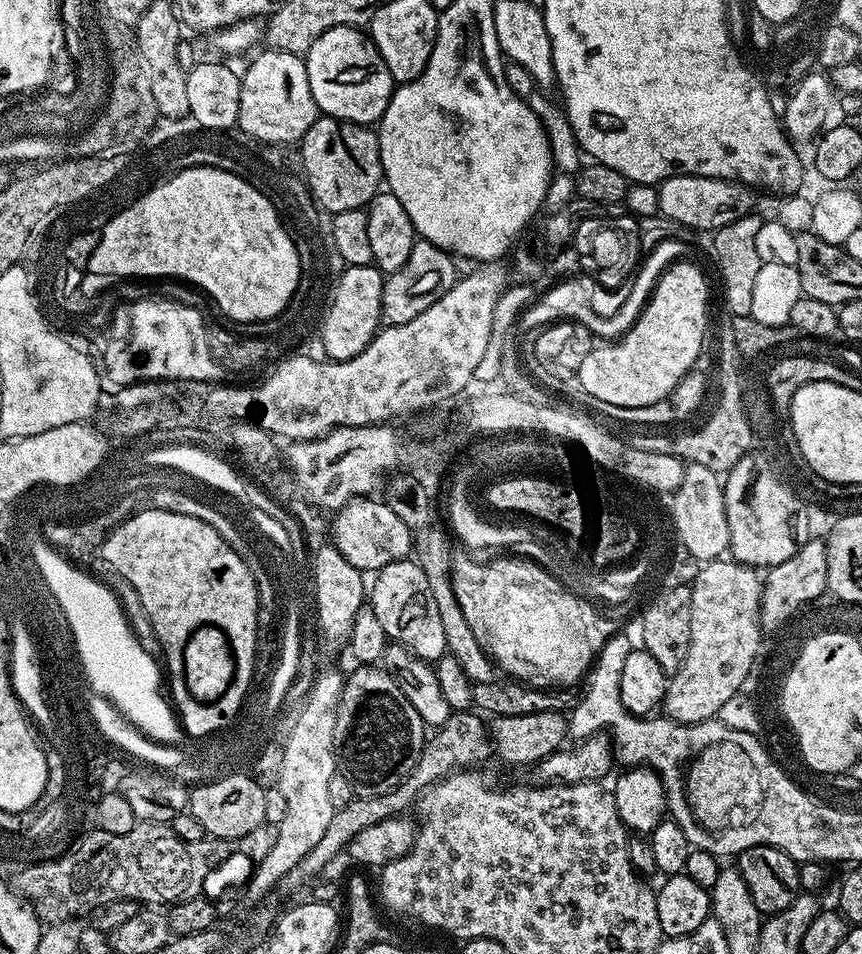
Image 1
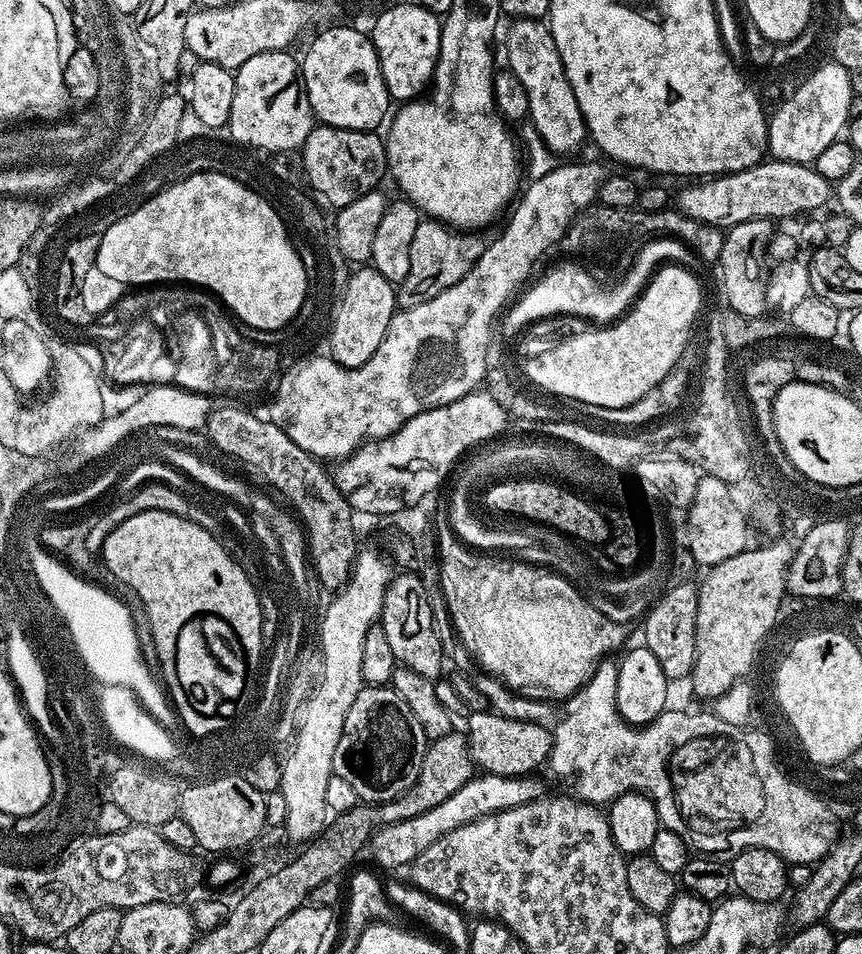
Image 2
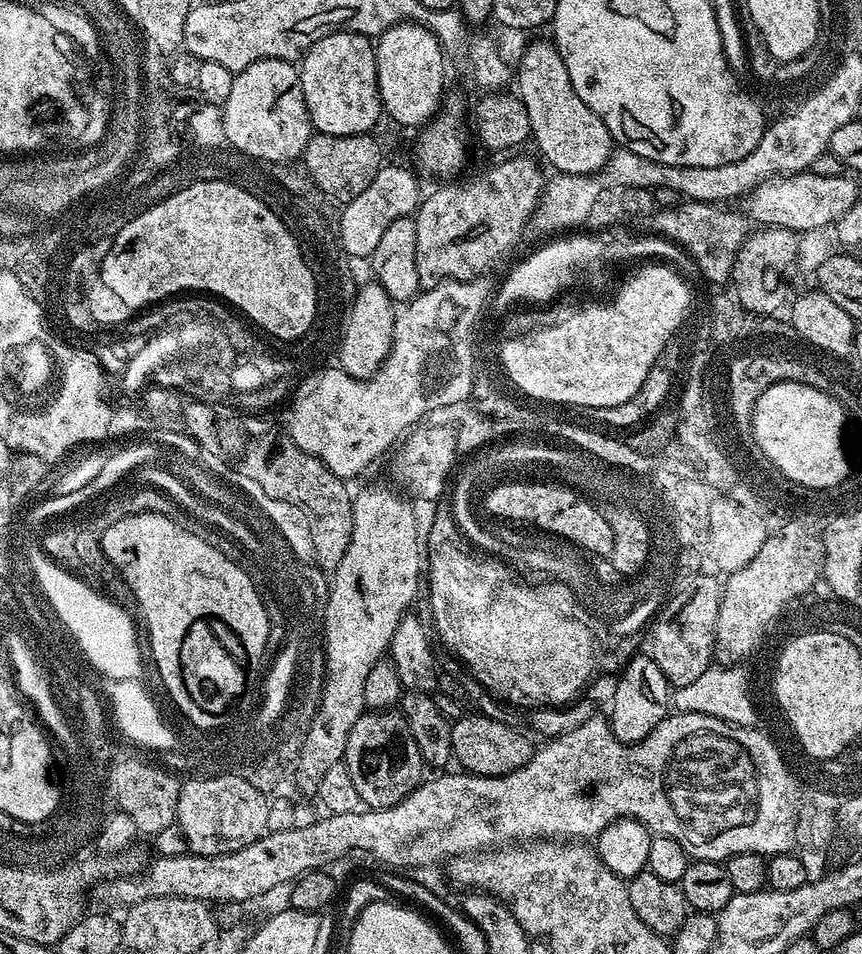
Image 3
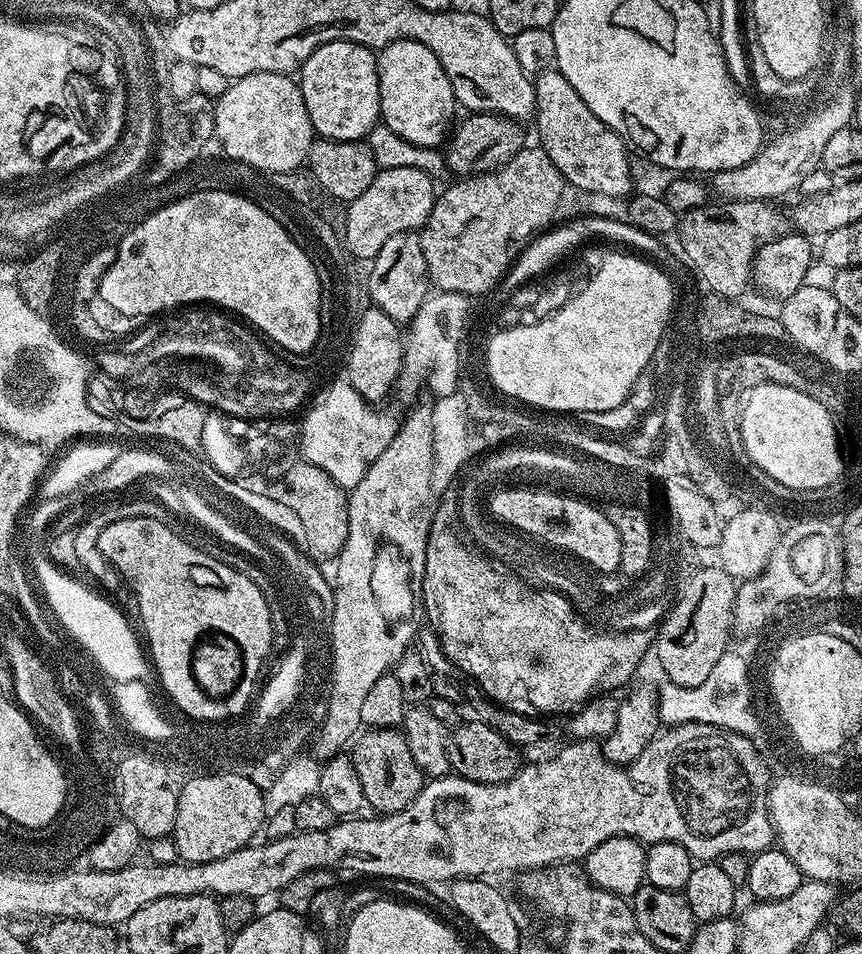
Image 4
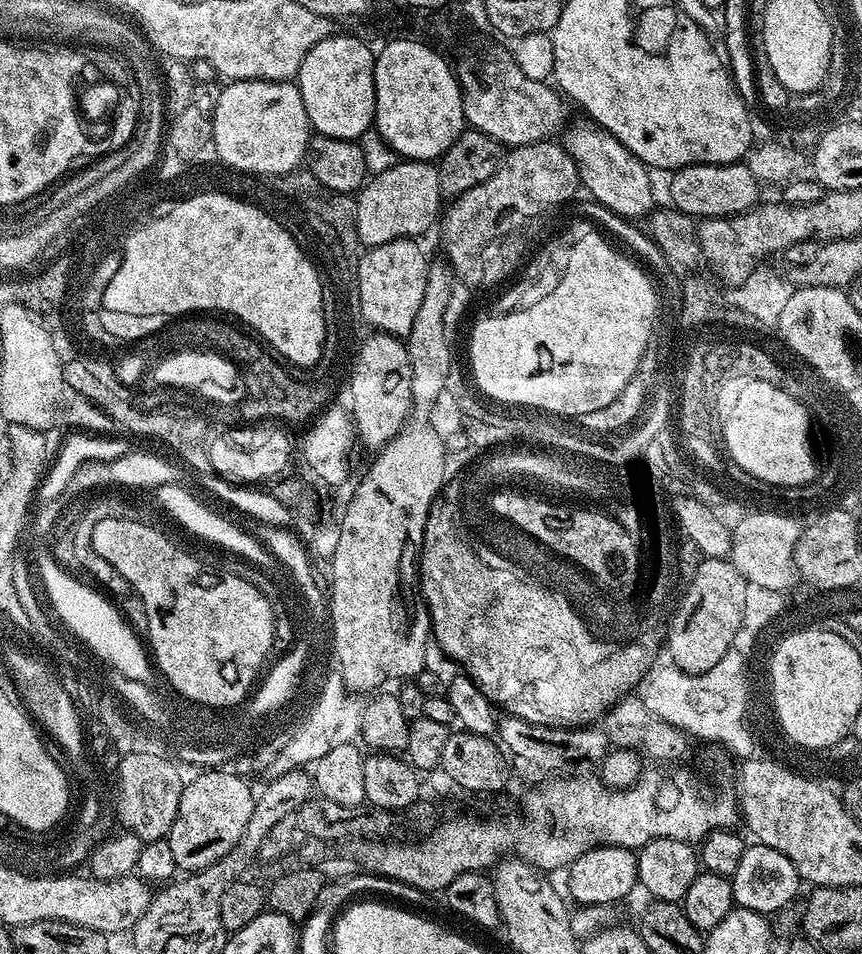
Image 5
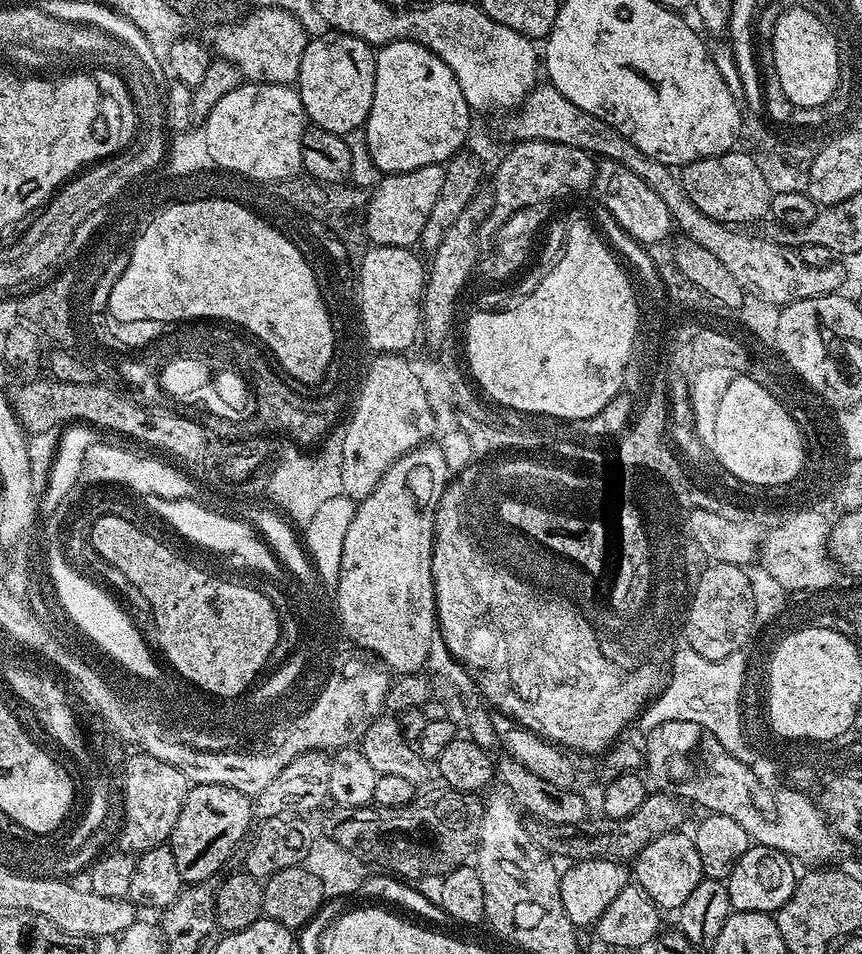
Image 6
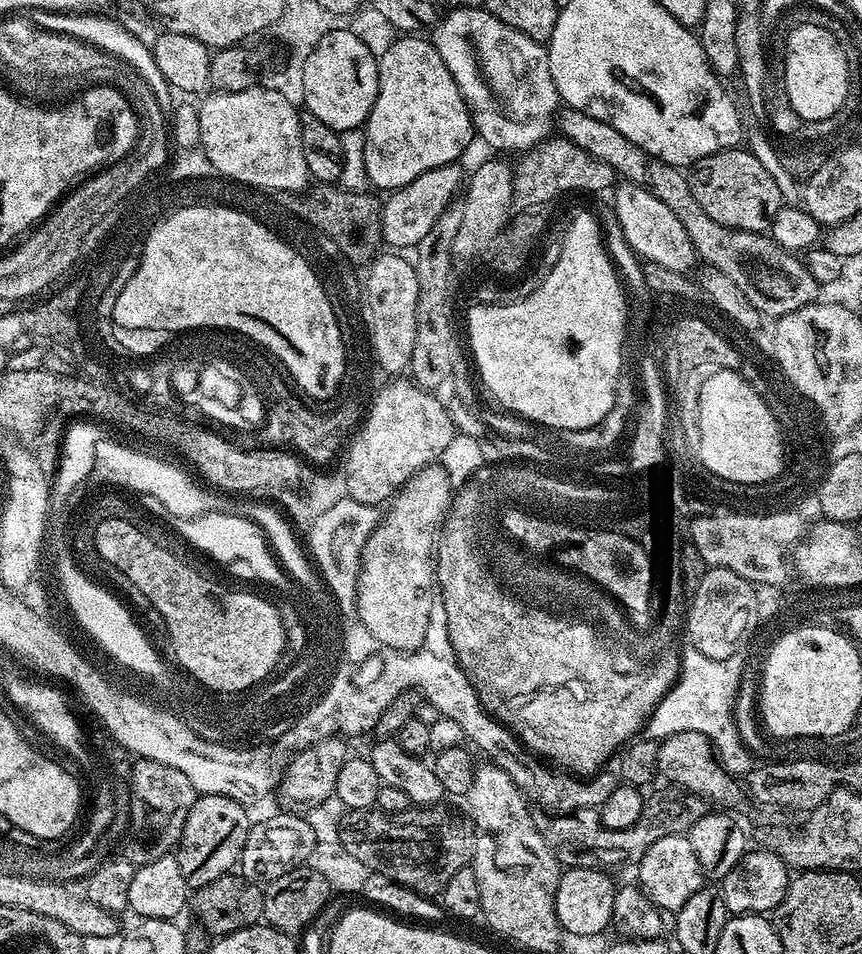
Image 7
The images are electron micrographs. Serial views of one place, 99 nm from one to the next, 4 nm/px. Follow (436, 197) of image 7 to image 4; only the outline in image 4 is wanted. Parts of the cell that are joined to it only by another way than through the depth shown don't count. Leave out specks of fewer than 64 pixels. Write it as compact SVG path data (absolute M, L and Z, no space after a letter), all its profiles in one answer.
M379 169L374 182L370 182L370 186L366 186L366 190L358 194L358 198L351 200L344 214L346 246L352 252L353 257L360 262L363 260L371 262L378 254L378 250L382 250L383 244L389 238L394 238L394 234L416 232L423 228L432 209L434 199L432 184L434 184L433 177L428 176L422 170Z

